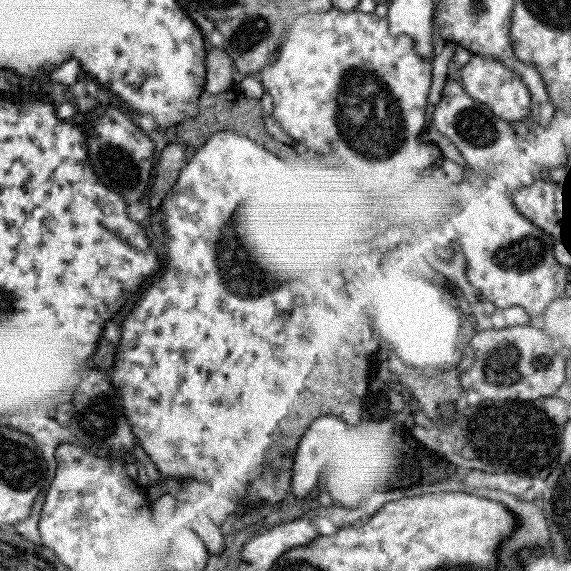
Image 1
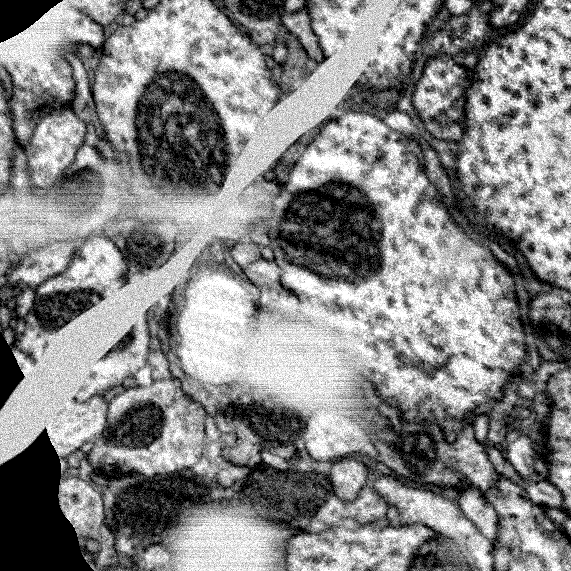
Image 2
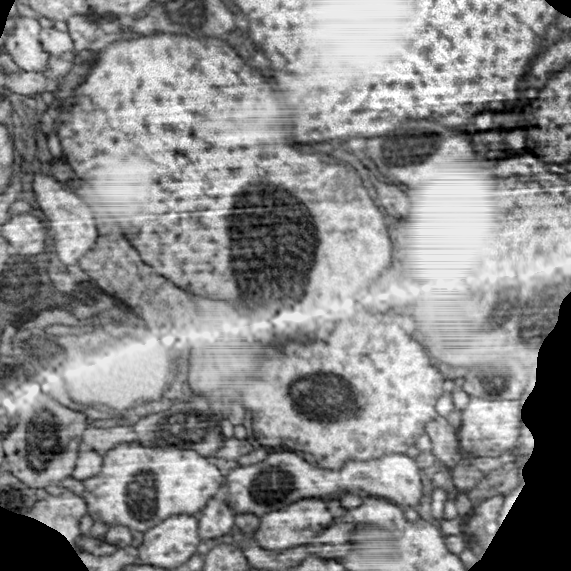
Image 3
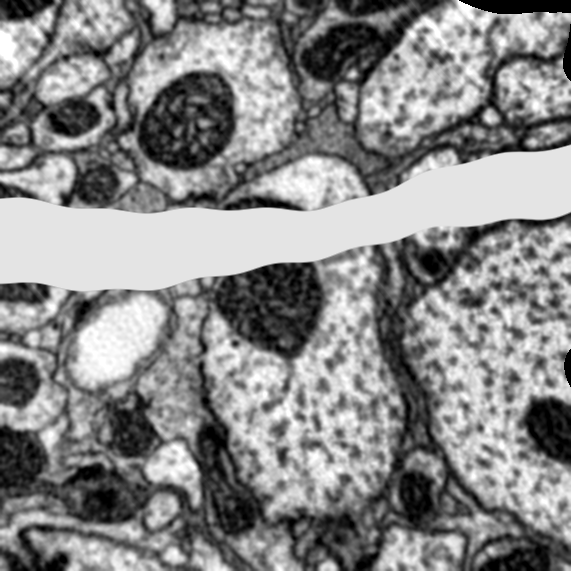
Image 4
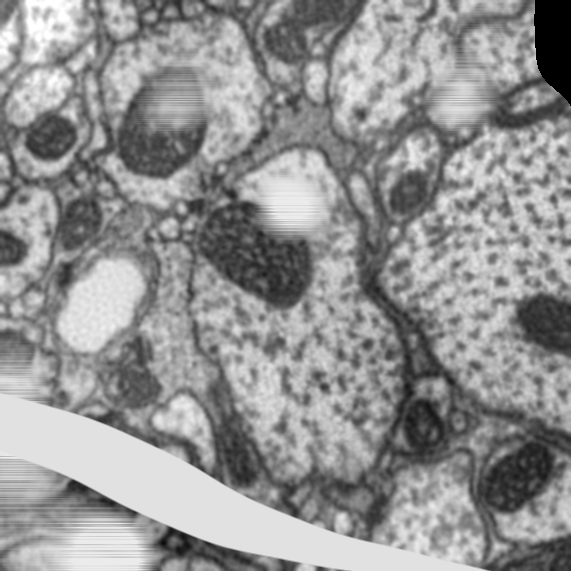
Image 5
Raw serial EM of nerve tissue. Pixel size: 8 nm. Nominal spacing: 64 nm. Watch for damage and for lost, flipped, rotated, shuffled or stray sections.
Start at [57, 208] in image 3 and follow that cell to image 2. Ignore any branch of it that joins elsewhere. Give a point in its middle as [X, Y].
[330, 436]

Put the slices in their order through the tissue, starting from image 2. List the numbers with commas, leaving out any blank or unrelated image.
2, 4, 5, 1, 3

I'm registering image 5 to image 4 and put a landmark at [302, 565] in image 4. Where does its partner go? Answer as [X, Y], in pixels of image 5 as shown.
[319, 515]

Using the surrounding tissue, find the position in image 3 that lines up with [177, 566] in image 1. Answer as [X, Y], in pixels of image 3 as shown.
[30, 42]

